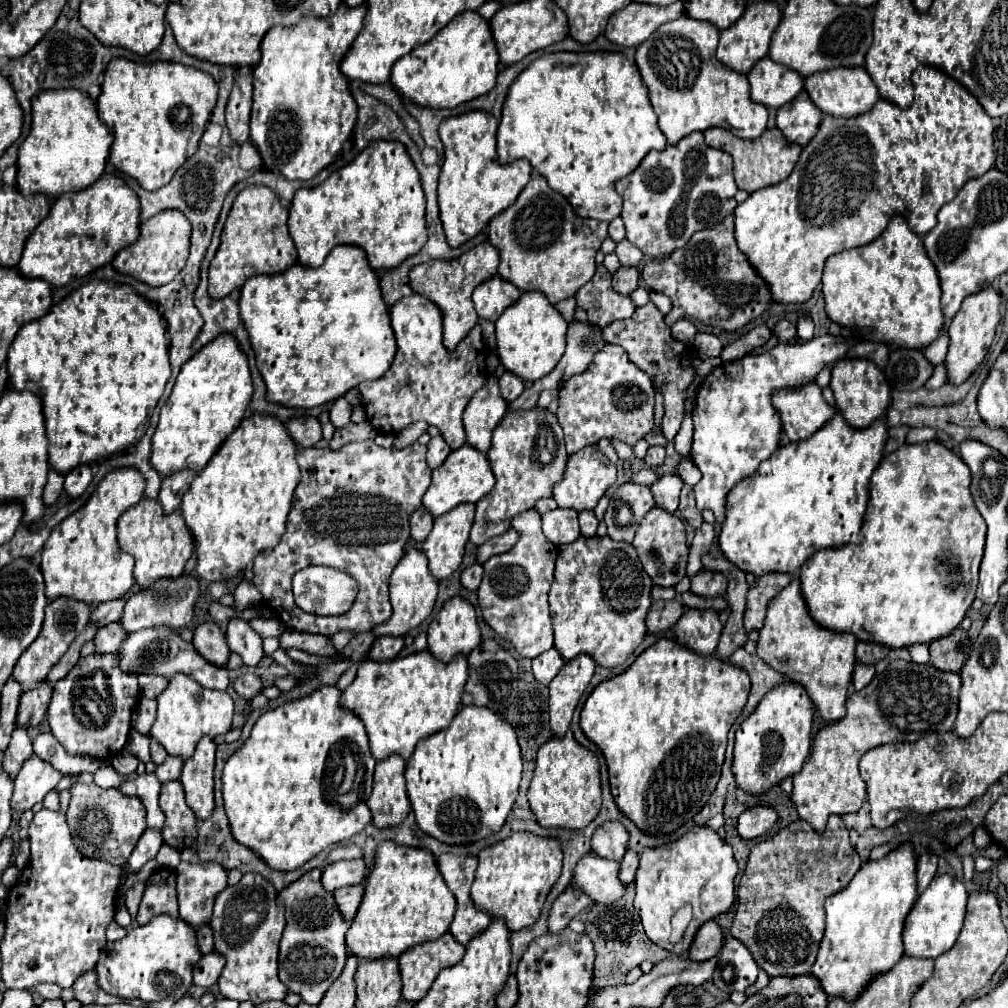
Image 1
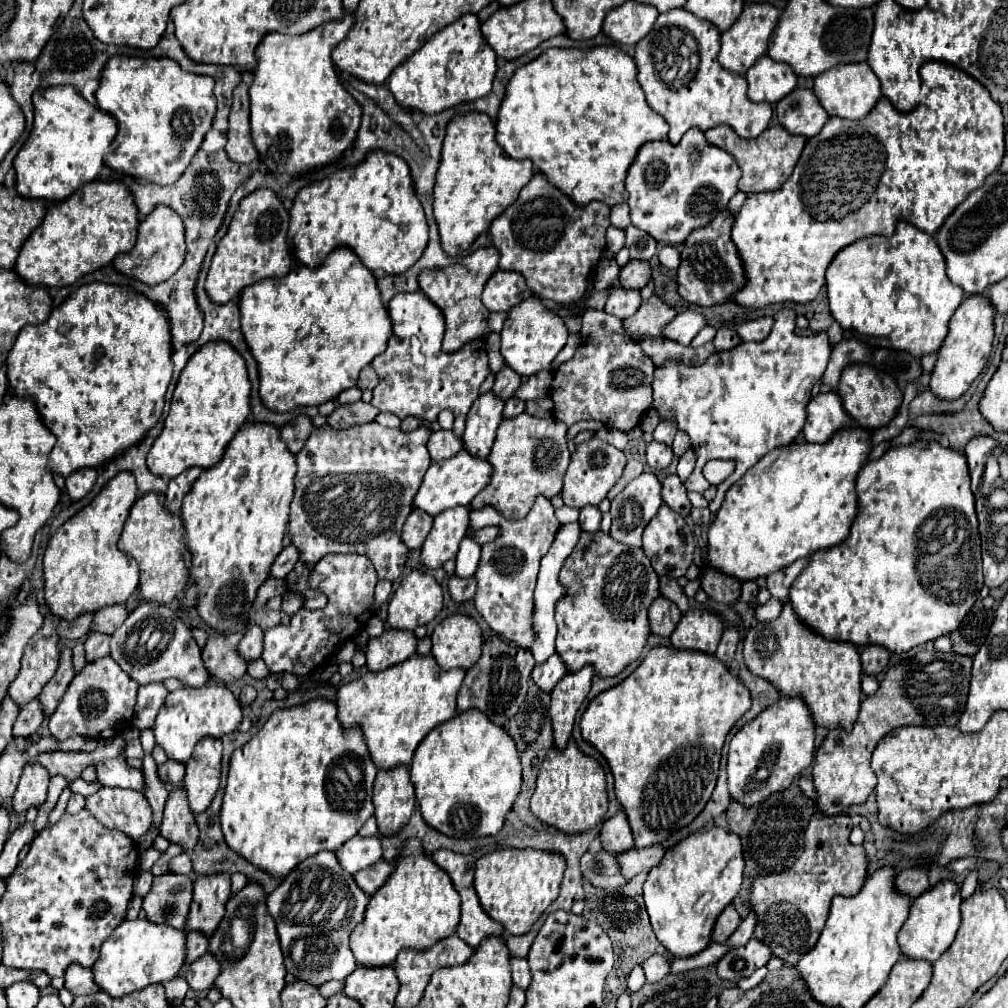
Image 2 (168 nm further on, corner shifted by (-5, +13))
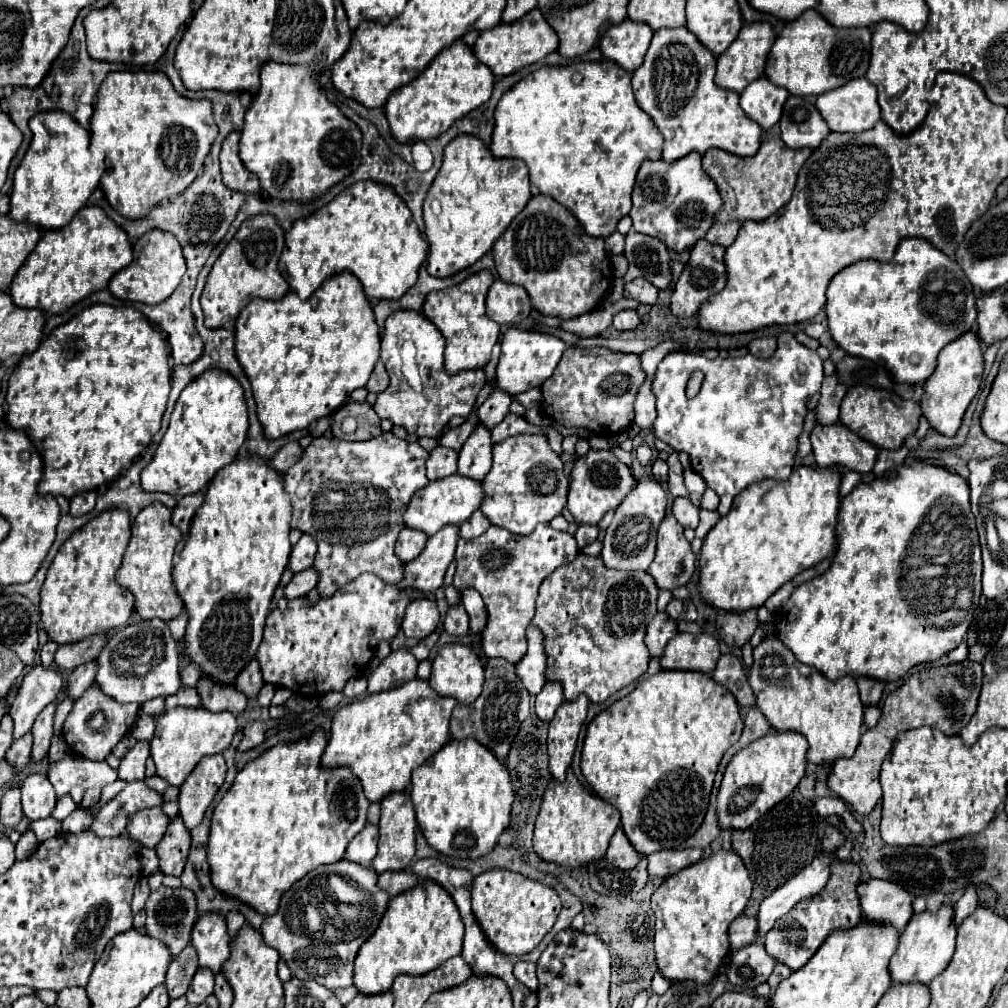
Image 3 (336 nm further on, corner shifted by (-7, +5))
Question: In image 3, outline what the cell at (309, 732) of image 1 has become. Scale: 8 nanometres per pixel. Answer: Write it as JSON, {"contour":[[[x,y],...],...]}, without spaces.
{"contour":[[[319,727],[311,735],[295,743],[279,743],[249,761],[237,775],[231,789],[217,803],[209,835],[209,865],[213,885],[233,895],[263,915],[273,915],[279,897],[311,869],[319,865],[337,863],[343,859],[349,841],[365,827],[369,799],[363,793],[361,781],[349,767],[323,767],[321,755],[329,743],[325,731]]]}

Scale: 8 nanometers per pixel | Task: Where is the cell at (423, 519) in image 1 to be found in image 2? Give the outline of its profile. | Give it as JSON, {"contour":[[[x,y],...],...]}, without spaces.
{"contour":[[[411,511],[411,515],[407,517],[403,531],[401,531],[401,539],[409,549],[419,549],[425,541],[425,537],[429,535],[429,529],[433,525],[433,519],[429,515],[423,515],[423,511]]]}

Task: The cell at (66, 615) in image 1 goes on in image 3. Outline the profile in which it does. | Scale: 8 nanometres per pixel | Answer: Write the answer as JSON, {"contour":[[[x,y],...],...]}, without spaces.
{"contour":[[[35,663],[33,667],[27,669],[17,689],[17,695],[9,707],[9,715],[15,721],[15,739],[23,737],[31,729],[41,709],[57,699],[61,687],[63,681],[57,669],[45,667],[41,663]]]}

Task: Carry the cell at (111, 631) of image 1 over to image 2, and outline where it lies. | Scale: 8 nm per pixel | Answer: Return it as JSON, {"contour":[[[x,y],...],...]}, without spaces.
{"contour":[[[89,635],[85,641],[85,659],[87,663],[93,663],[101,657],[109,655],[109,635]]]}

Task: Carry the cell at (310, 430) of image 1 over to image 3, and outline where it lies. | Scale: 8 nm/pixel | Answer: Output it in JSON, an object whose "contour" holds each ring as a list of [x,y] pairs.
{"contour":[[[289,441],[287,445],[283,445],[275,457],[271,459],[271,465],[279,471],[279,473],[285,473],[293,463],[297,463],[297,459],[301,459],[303,455],[303,449],[297,441]]]}

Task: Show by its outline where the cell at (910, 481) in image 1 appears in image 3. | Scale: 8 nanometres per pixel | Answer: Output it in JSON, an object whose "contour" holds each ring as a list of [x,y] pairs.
{"contour":[[[913,459],[907,465],[891,469],[883,477],[873,479],[871,483],[861,483],[859,489],[861,493],[857,493],[857,487],[855,487],[849,495],[841,499],[839,525],[837,525],[839,545],[837,545],[837,555],[831,567],[823,575],[799,585],[791,593],[789,601],[779,609],[777,613],[779,617],[775,617],[775,633],[795,653],[795,657],[801,663],[823,671],[823,675],[827,675],[829,679],[837,679],[841,675],[853,675],[853,677],[867,675],[881,681],[895,681],[901,675],[905,675],[913,665],[923,663],[923,661],[937,661],[941,655],[949,653],[965,639],[969,623],[973,621],[973,611],[979,607],[979,597],[981,597],[983,563],[981,563],[979,537],[977,537],[975,517],[969,505],[969,485],[961,475],[945,471],[945,467],[937,467],[921,459]]]}

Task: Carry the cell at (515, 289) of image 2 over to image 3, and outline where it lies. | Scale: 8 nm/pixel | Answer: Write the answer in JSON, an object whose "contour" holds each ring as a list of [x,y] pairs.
{"contour":[[[497,279],[487,293],[487,315],[499,325],[515,325],[531,313],[529,295],[521,285]]]}

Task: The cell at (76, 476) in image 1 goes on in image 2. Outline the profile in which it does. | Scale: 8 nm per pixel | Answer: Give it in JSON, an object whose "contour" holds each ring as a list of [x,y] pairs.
{"contour":[[[75,471],[75,475],[69,475],[65,479],[65,485],[71,501],[83,499],[93,489],[95,479],[97,479],[97,471]]]}

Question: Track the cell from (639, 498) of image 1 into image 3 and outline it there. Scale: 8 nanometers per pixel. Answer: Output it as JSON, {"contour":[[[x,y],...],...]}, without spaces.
{"contour":[[[641,477],[637,479],[633,491],[623,499],[623,503],[615,509],[615,517],[605,533],[603,539],[603,563],[609,569],[629,569],[629,571],[647,571],[655,557],[655,539],[657,539],[657,527],[661,519],[665,517],[667,509],[667,495],[663,487],[651,479]]]}

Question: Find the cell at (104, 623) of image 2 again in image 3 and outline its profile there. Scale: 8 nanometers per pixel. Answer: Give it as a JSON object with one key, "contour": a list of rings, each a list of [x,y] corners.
{"contour":[[[91,635],[89,639],[81,639],[77,643],[59,645],[55,653],[55,665],[61,669],[75,669],[81,663],[95,659],[107,643],[107,635]]]}

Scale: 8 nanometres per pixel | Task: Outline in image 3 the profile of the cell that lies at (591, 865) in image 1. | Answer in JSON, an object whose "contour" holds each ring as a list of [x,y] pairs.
{"contour":[[[683,849],[683,851],[655,851],[647,857],[647,871],[649,875],[669,877],[679,869],[693,865],[701,859],[703,849]]]}

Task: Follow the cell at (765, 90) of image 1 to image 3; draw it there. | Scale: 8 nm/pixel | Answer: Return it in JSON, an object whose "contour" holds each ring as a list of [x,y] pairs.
{"contour":[[[755,79],[741,93],[741,109],[763,129],[771,129],[779,121],[787,97],[789,93],[781,91],[781,87],[765,83],[765,79]]]}

